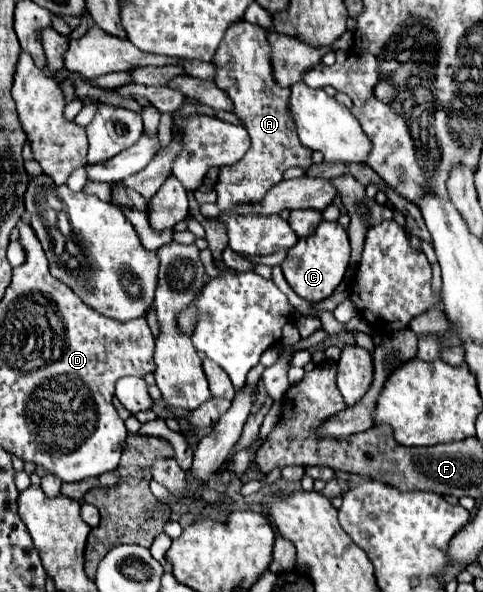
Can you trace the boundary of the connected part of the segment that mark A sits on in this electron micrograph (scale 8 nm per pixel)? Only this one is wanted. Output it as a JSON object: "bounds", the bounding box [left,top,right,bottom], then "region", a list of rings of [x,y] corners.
{"bounds":[212,23,312,211],"region":[[[234,23],[226,31],[212,59],[216,67],[216,85],[234,101],[234,113],[244,121],[252,139],[250,149],[238,163],[220,167],[220,177],[216,183],[216,203],[224,207],[224,211],[228,211],[228,207],[234,207],[236,203],[260,201],[262,195],[268,193],[268,189],[282,181],[286,169],[312,165],[312,151],[304,147],[296,135],[296,125],[288,107],[290,89],[276,85],[272,79],[272,65],[268,63],[270,47],[266,35],[268,33],[262,27],[256,27],[252,23]]]}

